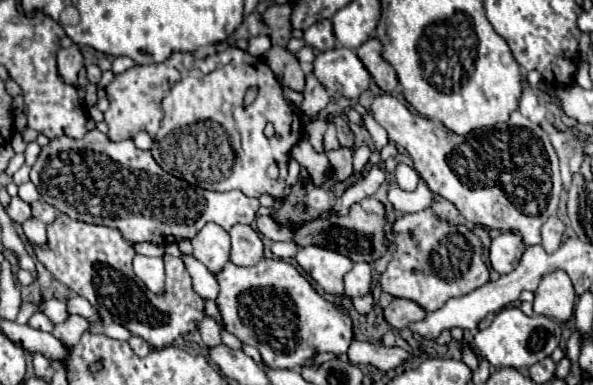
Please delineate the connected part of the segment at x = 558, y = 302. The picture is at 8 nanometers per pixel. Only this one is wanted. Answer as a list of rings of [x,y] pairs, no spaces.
[[[564,271],[546,275],[534,291],[534,313],[546,315],[558,321],[566,321],[574,313],[576,293],[570,277]]]

